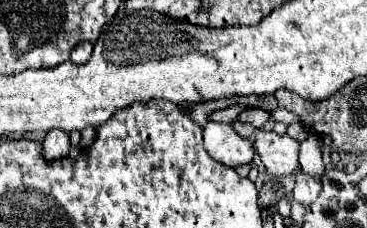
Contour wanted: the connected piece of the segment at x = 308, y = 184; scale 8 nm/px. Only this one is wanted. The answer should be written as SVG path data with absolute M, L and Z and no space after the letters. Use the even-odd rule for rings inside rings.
M297 173L295 175L295 189L293 189L293 199L303 203L303 205L311 205L321 191L321 179L319 177L311 177L307 173Z

